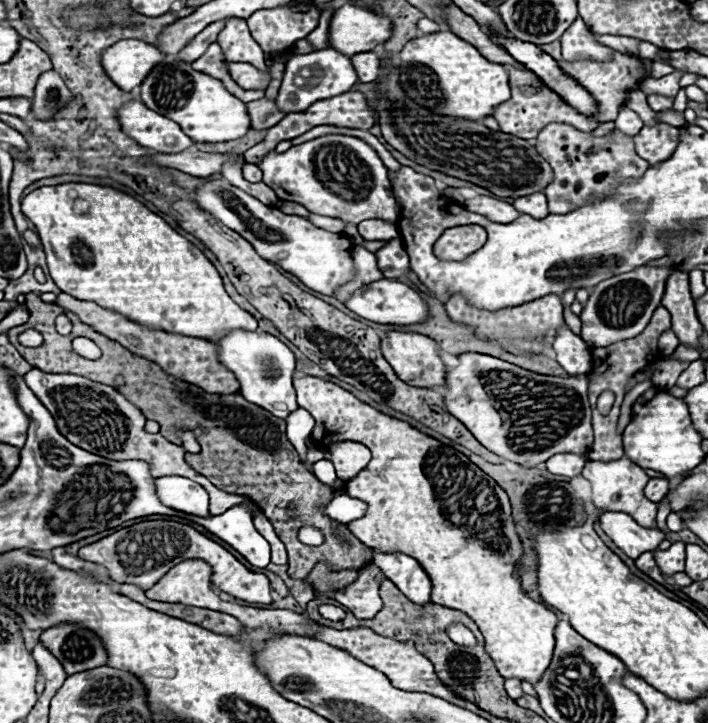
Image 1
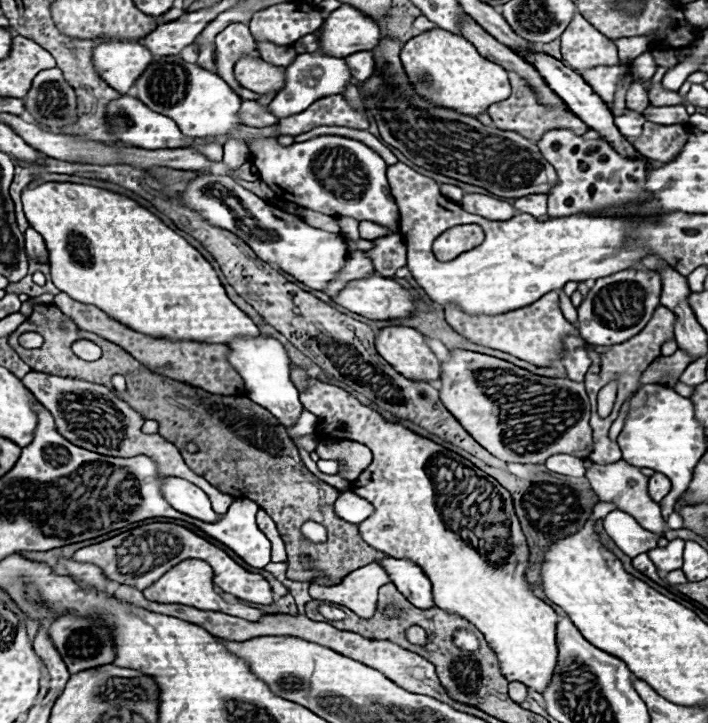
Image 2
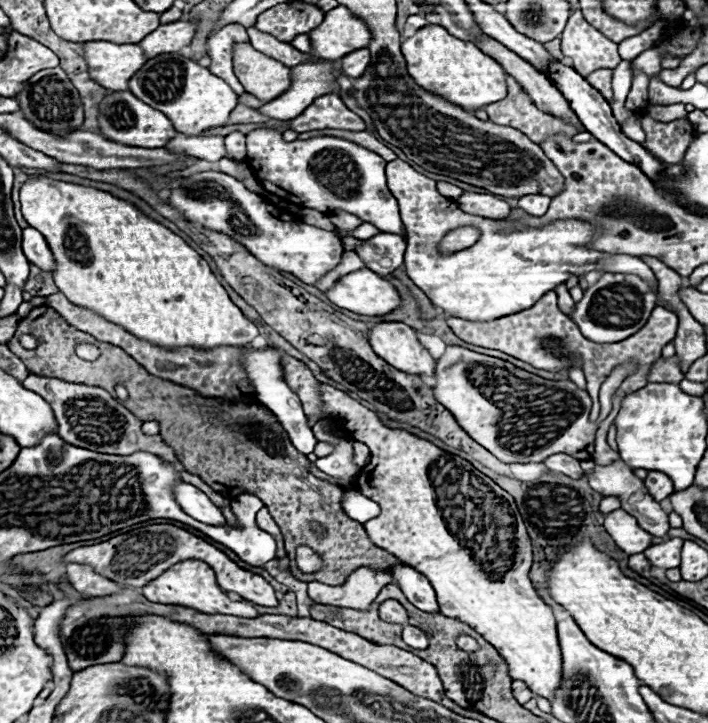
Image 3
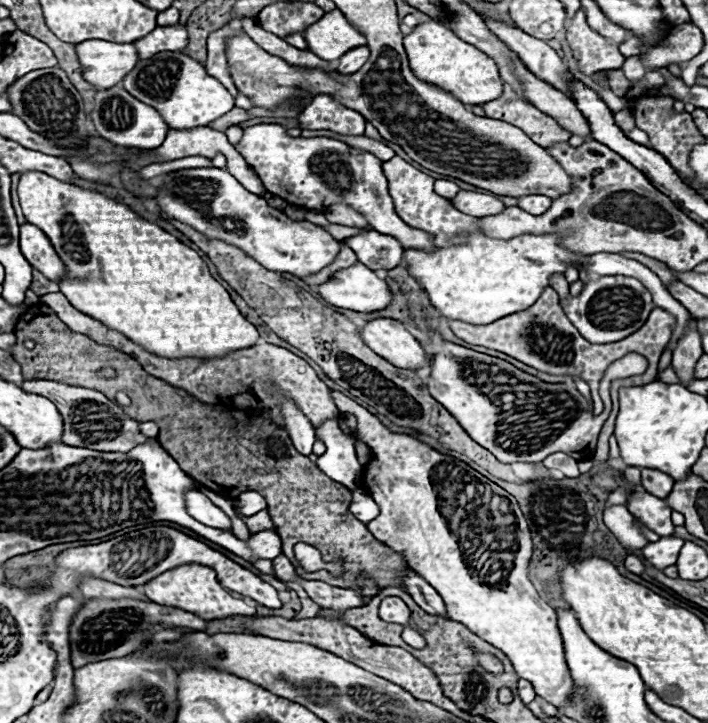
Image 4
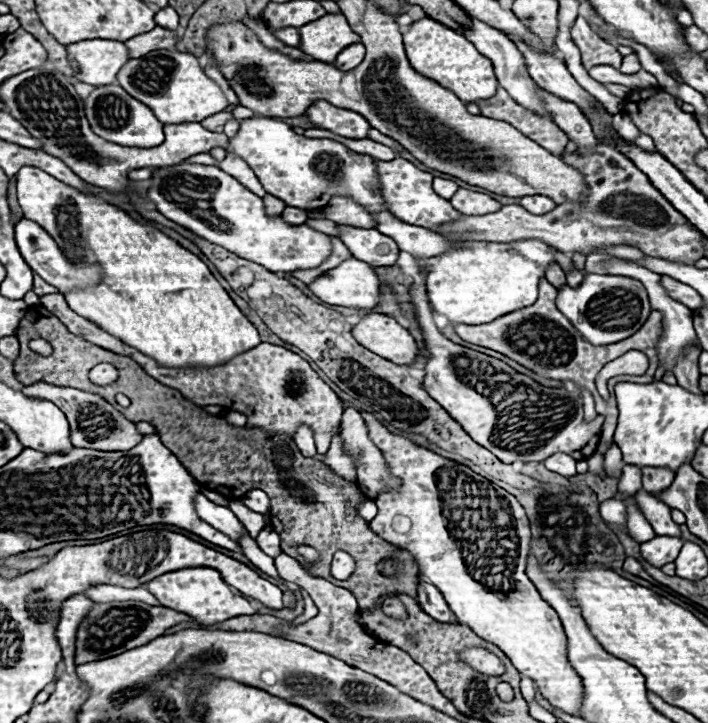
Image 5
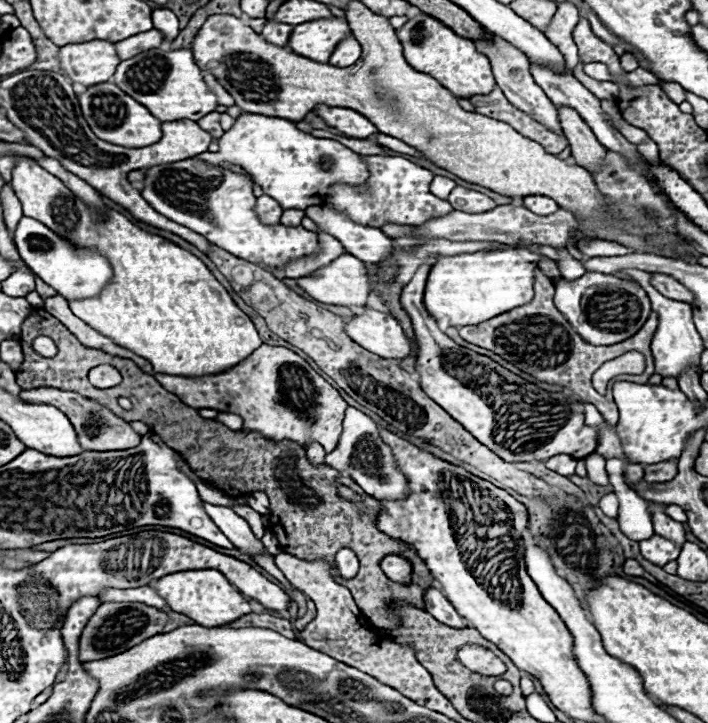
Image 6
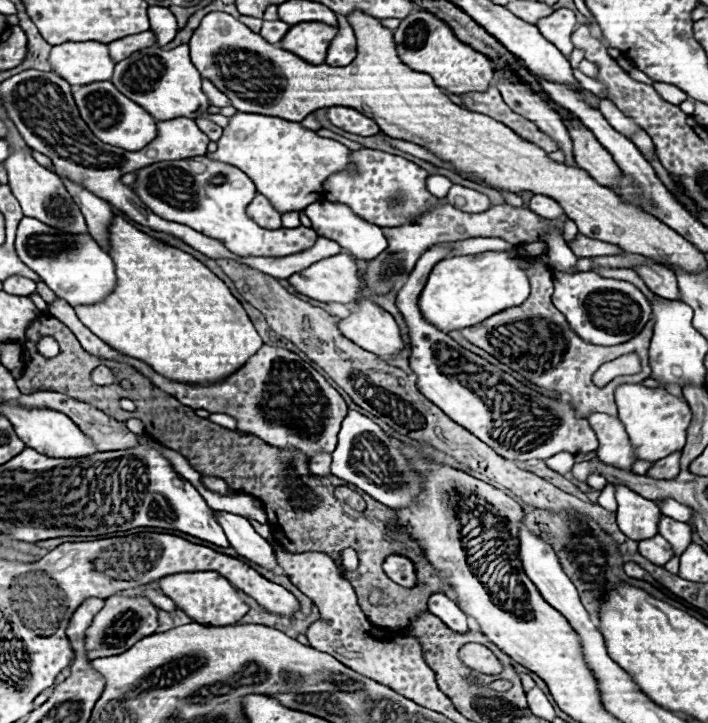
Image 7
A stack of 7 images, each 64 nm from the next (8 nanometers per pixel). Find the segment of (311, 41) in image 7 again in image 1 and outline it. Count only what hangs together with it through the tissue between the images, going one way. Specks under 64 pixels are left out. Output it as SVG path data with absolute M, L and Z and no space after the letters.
M344 4L332 14L328 28L328 46L354 56L358 52L372 52L392 36L390 20L366 8Z

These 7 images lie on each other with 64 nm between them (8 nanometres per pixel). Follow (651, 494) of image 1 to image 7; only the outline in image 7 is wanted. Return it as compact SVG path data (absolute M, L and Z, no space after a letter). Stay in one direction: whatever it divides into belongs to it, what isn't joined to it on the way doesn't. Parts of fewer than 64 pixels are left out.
M682 450L672 452L670 456L666 456L662 460L656 460L646 476L656 478L656 480L674 480L680 474L680 454L682 454Z

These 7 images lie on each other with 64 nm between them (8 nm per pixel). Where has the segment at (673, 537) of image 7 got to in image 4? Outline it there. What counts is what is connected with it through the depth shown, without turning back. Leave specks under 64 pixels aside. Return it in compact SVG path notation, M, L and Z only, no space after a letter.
M638 486L638 500L626 502L626 508L648 528L652 528L658 536L674 534L674 524L670 520L670 508L664 500L648 494L644 488Z

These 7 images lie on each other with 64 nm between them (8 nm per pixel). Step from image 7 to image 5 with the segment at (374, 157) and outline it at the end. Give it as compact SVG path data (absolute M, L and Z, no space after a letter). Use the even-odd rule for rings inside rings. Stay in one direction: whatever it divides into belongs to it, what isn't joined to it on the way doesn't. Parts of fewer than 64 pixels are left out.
M394 158L394 160L376 160L376 174L380 180L380 192L386 202L386 208L390 214L394 214L398 220L414 224L414 226L424 226L428 230L436 230L438 224L454 220L460 216L458 210L452 208L452 204L432 190L432 174L416 168L412 162L404 158ZM332 196L330 204L326 204L324 208L328 220L338 222L338 224L354 224L354 226L364 226L364 228L372 228L376 226L372 214L368 214L368 210L364 206L360 206L358 202L350 200L348 196Z

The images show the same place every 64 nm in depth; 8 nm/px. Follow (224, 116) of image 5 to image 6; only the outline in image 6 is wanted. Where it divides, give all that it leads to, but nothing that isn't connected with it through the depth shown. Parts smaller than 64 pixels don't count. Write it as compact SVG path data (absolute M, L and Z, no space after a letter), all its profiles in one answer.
M212 112L212 114L208 114L206 118L198 120L198 126L200 126L200 128L206 128L206 132L214 134L214 138L216 138L216 140L218 140L218 138L220 138L220 134L222 134L222 128L220 128L218 118L220 118L220 114L218 114L218 112Z

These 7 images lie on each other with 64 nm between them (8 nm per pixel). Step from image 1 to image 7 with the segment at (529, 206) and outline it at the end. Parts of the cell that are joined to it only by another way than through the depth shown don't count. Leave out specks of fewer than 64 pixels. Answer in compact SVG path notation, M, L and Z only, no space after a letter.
M536 194L530 198L530 210L542 218L548 218L548 220L554 220L558 216L562 216L562 208L556 200L548 198L548 196L542 196L542 194Z

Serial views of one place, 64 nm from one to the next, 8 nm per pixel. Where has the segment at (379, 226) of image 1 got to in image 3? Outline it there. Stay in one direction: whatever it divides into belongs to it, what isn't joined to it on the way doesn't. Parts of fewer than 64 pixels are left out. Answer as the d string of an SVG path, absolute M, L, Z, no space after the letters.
M364 222L364 224L360 224L356 230L352 230L352 232L342 232L342 230L334 230L340 238L344 238L344 236L352 236L352 238L358 238L358 240L366 240L368 236L374 236L374 234L378 234L380 230L376 228L376 226L372 226L372 224L368 224L368 222Z

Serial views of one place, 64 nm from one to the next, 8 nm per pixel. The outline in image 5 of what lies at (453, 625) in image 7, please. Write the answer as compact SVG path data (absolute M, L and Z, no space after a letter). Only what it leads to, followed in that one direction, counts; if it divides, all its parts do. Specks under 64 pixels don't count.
M420 582L418 584L418 602L420 602L422 610L428 612L434 620L446 622L446 624L458 624L454 612L446 604L444 596L432 584L428 584L428 582Z

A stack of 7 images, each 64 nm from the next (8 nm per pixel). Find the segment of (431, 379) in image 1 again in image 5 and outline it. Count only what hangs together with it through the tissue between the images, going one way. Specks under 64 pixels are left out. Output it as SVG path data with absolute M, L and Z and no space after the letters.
M370 312L352 326L352 336L374 354L392 360L394 364L410 364L418 356L418 346L410 332L394 318Z

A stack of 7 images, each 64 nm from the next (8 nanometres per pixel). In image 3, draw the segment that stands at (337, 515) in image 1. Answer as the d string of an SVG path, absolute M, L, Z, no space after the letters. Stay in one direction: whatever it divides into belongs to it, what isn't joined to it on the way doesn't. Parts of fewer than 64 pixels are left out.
M346 490L342 508L344 508L344 512L346 512L352 520L358 520L358 522L362 522L362 524L364 524L366 520L372 520L372 518L378 516L378 512L380 512L378 504L372 502L370 498L362 496L358 490Z

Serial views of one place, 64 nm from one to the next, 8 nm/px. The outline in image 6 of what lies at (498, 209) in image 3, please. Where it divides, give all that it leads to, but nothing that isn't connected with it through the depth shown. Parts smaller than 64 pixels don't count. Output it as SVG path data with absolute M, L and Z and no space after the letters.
M456 186L450 192L448 202L452 204L454 210L462 210L462 212L488 212L490 208L496 206L492 198L488 198L488 196L480 194L480 192L462 188L462 186Z

